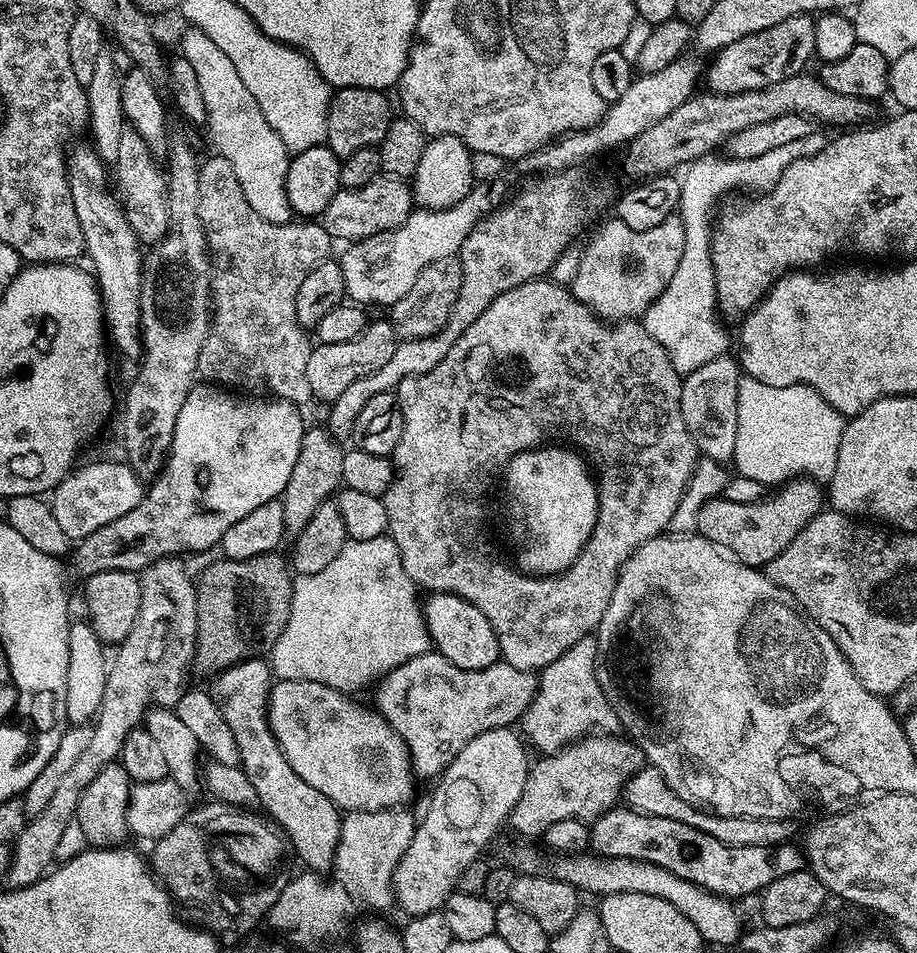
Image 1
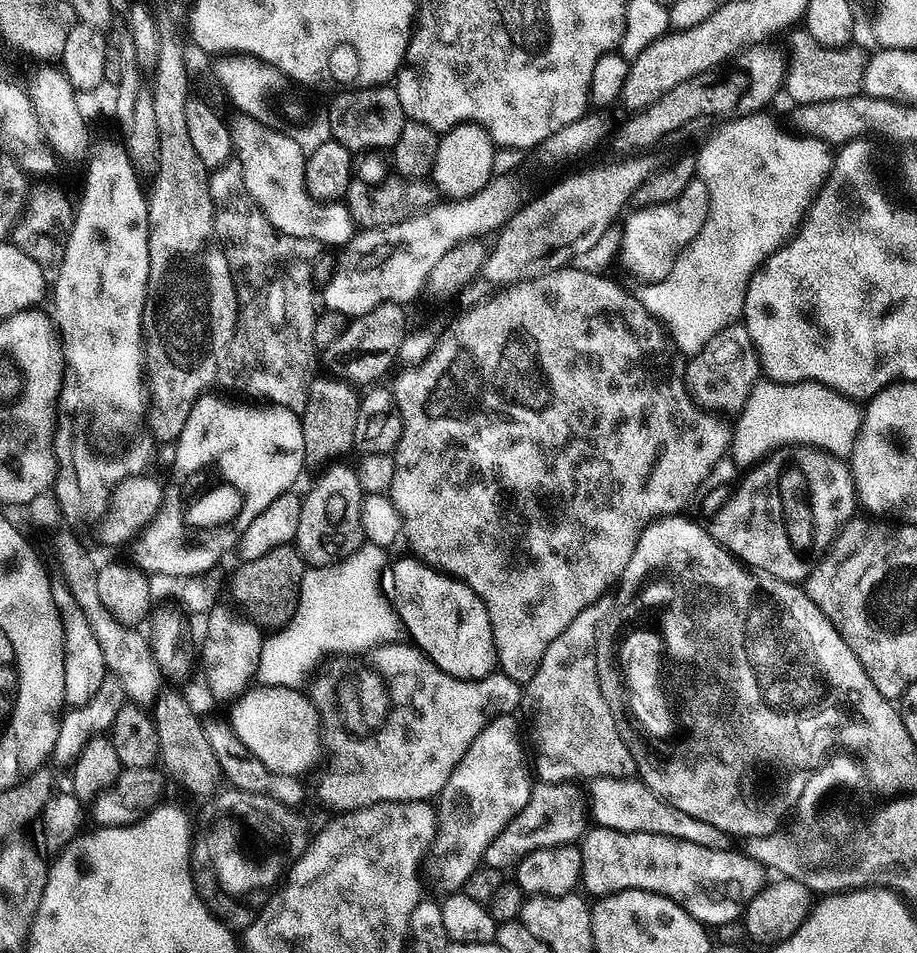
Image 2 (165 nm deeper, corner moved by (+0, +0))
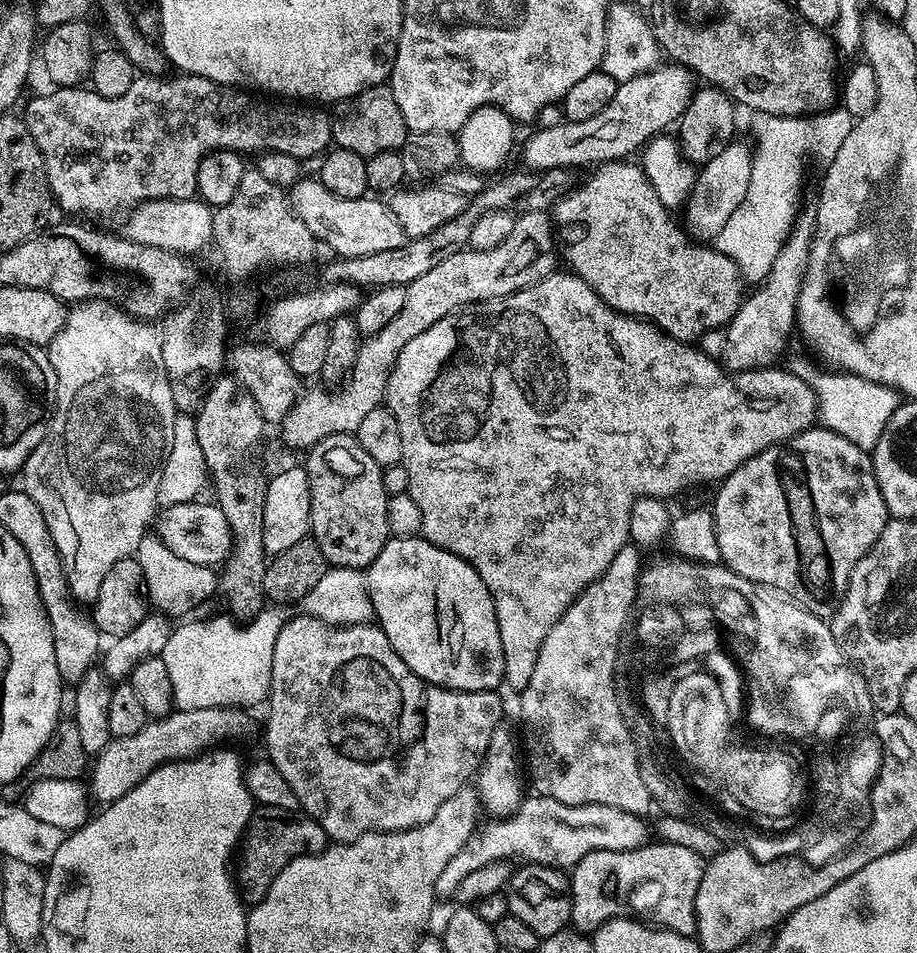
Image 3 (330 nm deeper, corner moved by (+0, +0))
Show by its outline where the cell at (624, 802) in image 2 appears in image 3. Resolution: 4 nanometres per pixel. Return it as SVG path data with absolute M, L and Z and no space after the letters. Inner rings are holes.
M529 795L518 806L513 816L493 819L492 824L481 827L446 862L436 883L437 897L455 897L458 886L473 870L479 870L495 860L509 861L512 856L521 856L521 861L533 864L549 864L552 868L571 870L586 854L598 850L634 850L649 843L649 821L643 816L635 816L614 806L583 804L570 806L549 796Z

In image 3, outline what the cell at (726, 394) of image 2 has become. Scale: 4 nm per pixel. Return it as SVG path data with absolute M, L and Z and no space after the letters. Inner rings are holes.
M804 210L796 217L796 224L788 240L778 250L770 274L755 289L752 297L741 299L740 308L726 325L724 336L724 360L722 364L729 373L743 374L756 368L770 368L784 352L788 335L796 328L796 302L801 280L808 265L812 234L816 229L816 213ZM737 372L737 373L736 373Z

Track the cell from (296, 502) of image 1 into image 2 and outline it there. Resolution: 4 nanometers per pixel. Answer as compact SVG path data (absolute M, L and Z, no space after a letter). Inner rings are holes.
M333 374L317 375L310 382L306 410L300 416L304 458L309 465L333 461L354 448L354 426L358 426L361 393L348 381Z

